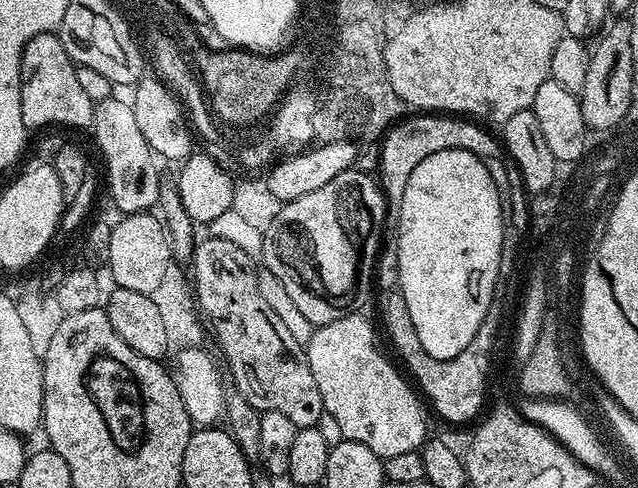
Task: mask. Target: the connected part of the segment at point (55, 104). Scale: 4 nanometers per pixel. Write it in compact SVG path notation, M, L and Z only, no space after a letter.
M57 32L41 33L33 37L22 49L22 90L20 91L20 111L24 123L31 130L38 129L41 125L52 125L48 127L60 127L56 125L75 125L82 129L91 124L94 119L95 102L84 95L80 88L80 82L76 80L76 66L74 61L64 51L64 43L58 38Z

